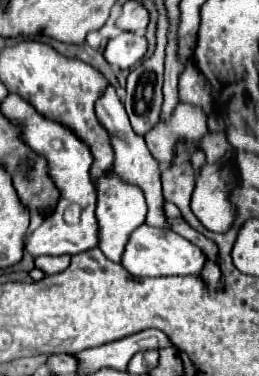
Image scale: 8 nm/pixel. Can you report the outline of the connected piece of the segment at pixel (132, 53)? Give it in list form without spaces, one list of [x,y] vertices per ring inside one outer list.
[[[122,32],[108,42],[104,58],[112,66],[126,70],[126,68],[132,68],[136,62],[140,62],[144,58],[146,50],[148,50],[148,42],[142,34]]]

